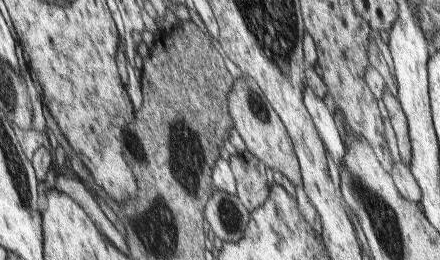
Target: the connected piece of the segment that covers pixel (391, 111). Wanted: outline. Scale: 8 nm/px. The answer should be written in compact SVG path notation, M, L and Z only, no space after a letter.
M385 88L381 94L381 101L386 108L388 120L395 134L400 161L402 161L402 164L409 166L411 148L407 131L407 120L400 108L400 103L387 88Z

